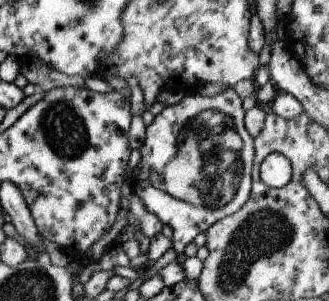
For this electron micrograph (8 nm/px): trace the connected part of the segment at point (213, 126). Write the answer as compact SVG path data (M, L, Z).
M227 88L219 95L214 97L202 97L193 91L188 96L184 96L181 101L175 105L165 107L154 116L154 120L148 127L146 126L145 139L140 148L140 162L138 167L134 169L130 178L131 192L136 194L142 201L145 209L154 214L160 220L160 223L166 225L172 230L171 241L173 243L173 250L176 253L176 261L180 261L183 254L183 248L191 243L199 233L205 233L216 221L223 219L235 213L248 200L251 191L251 170L253 167L254 147L253 138L248 134L244 128L245 112L241 107L241 98L236 96L232 88Z

